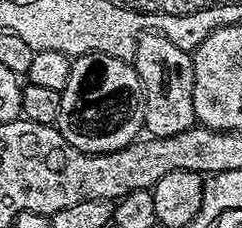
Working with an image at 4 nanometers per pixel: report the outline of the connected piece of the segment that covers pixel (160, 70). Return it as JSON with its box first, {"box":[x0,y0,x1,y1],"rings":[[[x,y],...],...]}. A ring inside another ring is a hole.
{"box":[131,31,197,139],"rings":[[[146,31],[137,41],[137,54],[131,60],[145,90],[144,130],[154,139],[175,137],[197,123],[195,113],[195,69],[193,57],[160,31]]]}

